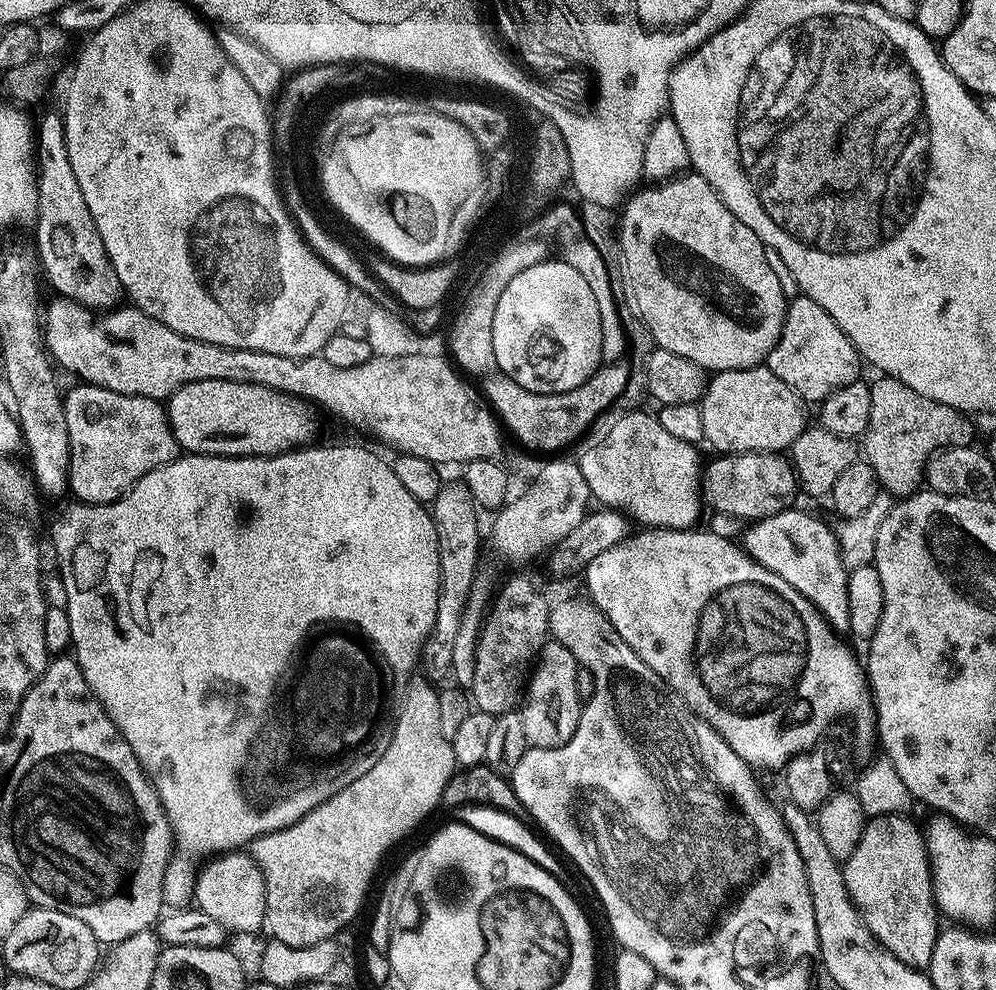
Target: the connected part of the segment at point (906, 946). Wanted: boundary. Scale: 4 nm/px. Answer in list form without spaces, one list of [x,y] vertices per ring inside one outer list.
[[[904,814],[871,817],[864,825],[864,833],[858,846],[854,846],[854,854],[850,854],[850,858],[843,861],[842,867],[848,893],[874,938],[878,938],[881,946],[897,956],[906,966],[924,970],[934,954],[938,935],[938,909],[936,898],[932,894],[932,865],[928,859],[926,836],[908,818]]]

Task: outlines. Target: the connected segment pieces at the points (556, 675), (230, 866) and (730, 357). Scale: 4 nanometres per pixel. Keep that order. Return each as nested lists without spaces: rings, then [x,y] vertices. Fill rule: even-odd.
[[[555,638],[549,639],[540,651],[540,658],[534,665],[534,671],[522,697],[522,707],[519,709],[522,726],[526,726],[526,738],[531,747],[557,748],[570,742],[580,721],[582,707],[576,681],[580,667],[574,654]]]
[[[228,850],[228,851],[225,851],[223,854],[216,854],[216,855],[224,855],[224,856],[214,857],[213,860],[210,861],[209,864],[206,865],[205,868],[201,870],[201,872],[199,869],[199,871],[197,871],[195,873],[195,876],[194,876],[194,904],[195,904],[195,907],[202,909],[206,914],[210,914],[210,918],[218,918],[218,922],[222,922],[224,928],[231,930],[233,933],[236,933],[236,932],[256,932],[256,931],[259,933],[261,931],[261,929],[263,929],[263,926],[264,926],[264,911],[266,910],[266,886],[264,885],[264,875],[262,874],[262,870],[256,864],[255,860],[252,859],[251,855],[249,855],[249,853],[247,851],[244,851],[244,852],[242,852],[242,851],[243,850]]]
[[[681,174],[667,182],[657,183],[652,188],[644,188],[641,192],[633,191],[623,205],[624,213],[618,216],[618,235],[620,237],[620,258],[624,261],[624,271],[630,289],[634,307],[650,330],[655,347],[665,348],[674,354],[682,354],[682,358],[690,358],[690,362],[698,362],[709,373],[733,372],[743,368],[754,368],[763,365],[774,350],[778,338],[782,334],[784,315],[788,313],[788,300],[782,294],[782,286],[774,270],[770,270],[770,262],[766,262],[766,248],[763,242],[734,214],[730,214],[722,198],[714,191],[710,182],[695,174]]]

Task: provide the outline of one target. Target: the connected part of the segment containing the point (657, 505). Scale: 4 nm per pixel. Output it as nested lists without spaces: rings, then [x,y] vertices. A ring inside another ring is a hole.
[[[644,410],[620,414],[612,429],[578,456],[591,499],[601,500],[605,509],[619,510],[634,520],[641,520],[652,530],[691,529],[702,509],[702,459],[696,453],[699,452],[697,445],[678,442],[651,411],[640,411]]]

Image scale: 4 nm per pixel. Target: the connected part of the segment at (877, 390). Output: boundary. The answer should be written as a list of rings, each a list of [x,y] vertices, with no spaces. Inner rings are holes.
[[[881,375],[876,379],[880,380],[871,381],[870,384],[870,422],[862,437],[862,456],[874,470],[883,491],[891,493],[894,498],[911,496],[921,487],[924,468],[933,452],[942,448],[969,446],[973,443],[972,424],[968,421],[971,419],[956,408],[946,406],[942,402],[934,402],[918,394],[918,390],[910,390],[910,386],[892,376]]]

